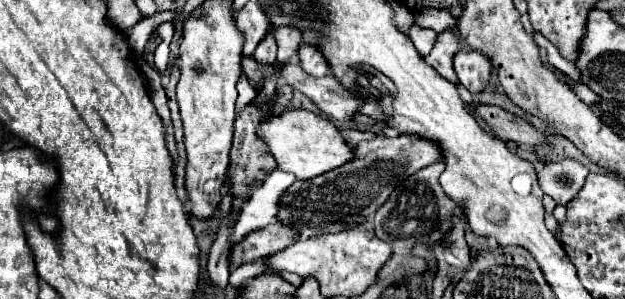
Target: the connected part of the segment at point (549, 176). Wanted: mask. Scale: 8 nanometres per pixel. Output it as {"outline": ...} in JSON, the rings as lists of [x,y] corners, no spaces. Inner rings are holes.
{"outline":[[[529,151],[521,157],[527,157],[529,161],[535,163],[539,187],[549,197],[553,197],[555,203],[559,203],[559,205],[567,205],[577,195],[577,191],[583,187],[585,177],[589,175],[589,171],[573,159],[563,159],[559,163],[545,163],[545,161],[539,161],[533,155],[533,151]]]}

